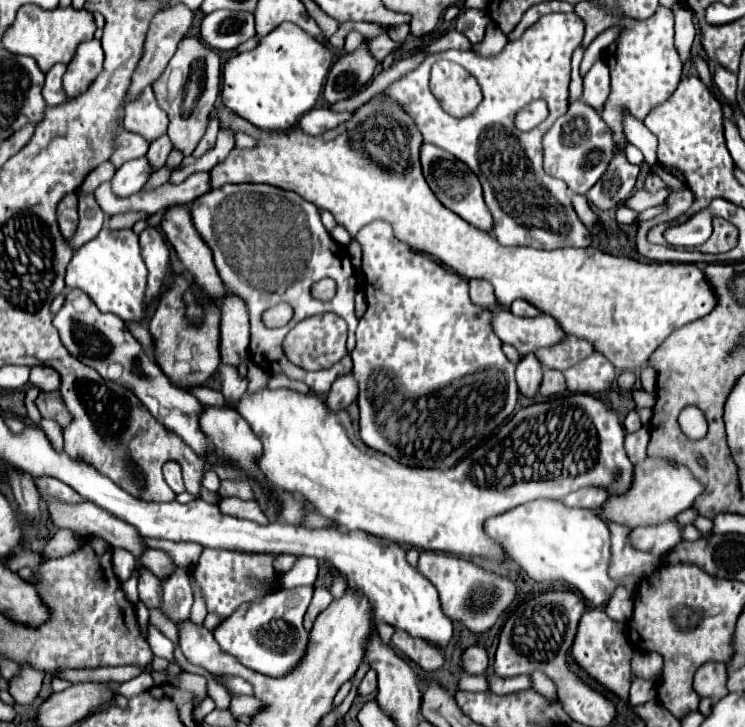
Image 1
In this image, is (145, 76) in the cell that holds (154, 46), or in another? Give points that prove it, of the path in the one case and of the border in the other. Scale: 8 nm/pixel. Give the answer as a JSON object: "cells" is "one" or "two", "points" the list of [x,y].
{"cells":"one","points":[[144,69]]}

